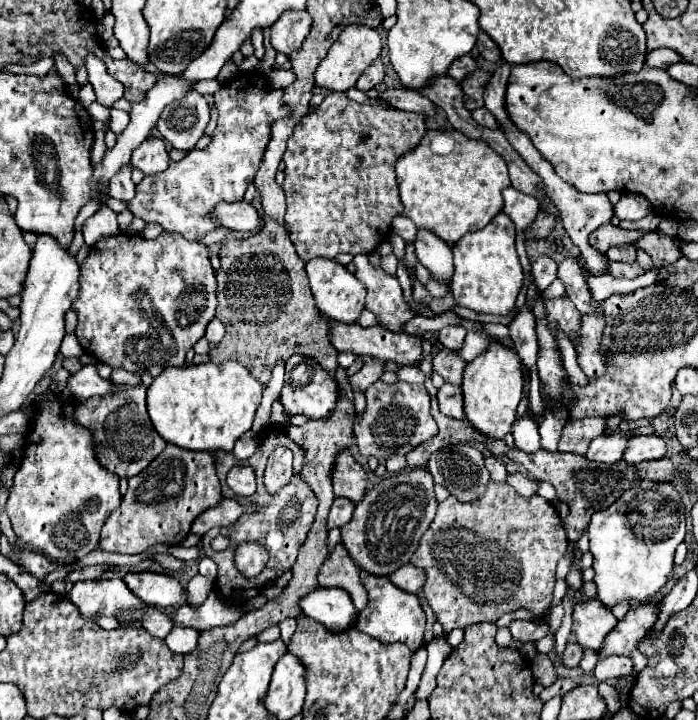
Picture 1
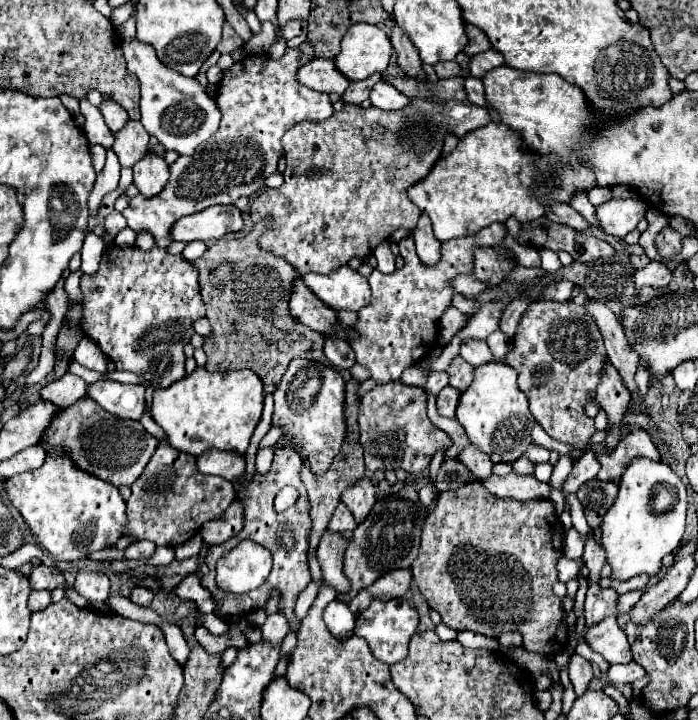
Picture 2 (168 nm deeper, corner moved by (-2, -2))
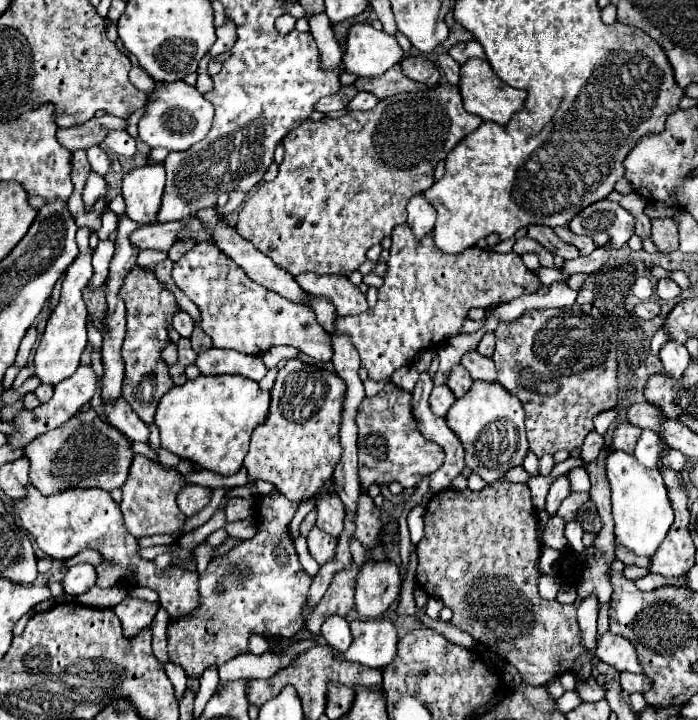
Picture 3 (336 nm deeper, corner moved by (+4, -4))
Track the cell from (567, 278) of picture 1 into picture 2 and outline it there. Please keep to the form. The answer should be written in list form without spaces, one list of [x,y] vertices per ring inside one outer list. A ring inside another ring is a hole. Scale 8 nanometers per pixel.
[[[587,298],[583,308],[597,322],[609,360],[613,362],[613,366],[617,366],[617,370],[623,376],[631,394],[637,394],[637,386],[633,382],[633,376],[635,376],[635,370],[637,370],[639,356],[629,348],[625,332],[619,324],[617,316],[611,312],[611,308],[607,304],[601,304],[595,298]]]

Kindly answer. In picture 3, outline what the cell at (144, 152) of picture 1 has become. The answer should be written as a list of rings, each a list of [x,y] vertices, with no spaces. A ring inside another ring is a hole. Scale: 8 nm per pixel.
[[[161,164],[141,166],[123,176],[121,196],[127,204],[127,216],[139,224],[155,224],[165,188],[165,168]]]

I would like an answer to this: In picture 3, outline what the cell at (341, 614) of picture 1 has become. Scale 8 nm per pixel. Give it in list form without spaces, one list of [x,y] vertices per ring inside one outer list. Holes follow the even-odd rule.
[[[329,616],[321,628],[321,636],[327,644],[339,652],[345,652],[351,646],[351,630],[349,622],[341,616]]]

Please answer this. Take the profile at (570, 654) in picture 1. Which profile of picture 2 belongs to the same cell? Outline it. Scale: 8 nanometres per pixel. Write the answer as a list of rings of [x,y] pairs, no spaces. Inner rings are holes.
[[[573,654],[571,660],[569,660],[569,678],[571,678],[571,684],[575,688],[575,694],[581,696],[589,682],[593,680],[593,672],[591,672],[591,662],[581,658],[579,654]]]

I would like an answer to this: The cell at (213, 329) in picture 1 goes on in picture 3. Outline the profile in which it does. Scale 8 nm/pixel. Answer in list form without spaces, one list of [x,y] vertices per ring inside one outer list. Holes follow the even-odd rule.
[[[177,310],[177,312],[175,312],[175,316],[173,316],[173,320],[171,320],[171,326],[173,326],[183,338],[189,338],[191,332],[193,332],[193,320],[191,320],[191,316],[189,316],[187,312],[183,312],[183,310]]]

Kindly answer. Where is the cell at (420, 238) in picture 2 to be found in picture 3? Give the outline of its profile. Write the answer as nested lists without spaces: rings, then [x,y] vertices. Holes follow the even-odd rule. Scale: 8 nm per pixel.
[[[417,194],[415,198],[409,200],[407,214],[409,214],[407,224],[411,224],[411,230],[417,238],[423,238],[427,232],[431,232],[435,218],[437,218],[435,208],[431,206],[431,202],[425,200],[423,194]]]

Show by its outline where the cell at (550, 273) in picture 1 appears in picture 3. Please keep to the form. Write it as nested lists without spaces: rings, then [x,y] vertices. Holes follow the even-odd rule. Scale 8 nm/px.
[[[487,332],[483,338],[481,338],[481,342],[479,342],[479,346],[477,346],[477,352],[481,354],[481,356],[493,356],[493,350],[495,350],[495,334],[493,332]]]

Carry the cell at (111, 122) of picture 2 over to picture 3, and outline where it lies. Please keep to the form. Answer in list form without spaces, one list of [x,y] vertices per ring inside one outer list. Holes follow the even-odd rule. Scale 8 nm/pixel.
[[[109,132],[105,138],[105,144],[119,156],[131,158],[135,156],[137,148],[135,148],[135,138],[131,138],[127,132]]]

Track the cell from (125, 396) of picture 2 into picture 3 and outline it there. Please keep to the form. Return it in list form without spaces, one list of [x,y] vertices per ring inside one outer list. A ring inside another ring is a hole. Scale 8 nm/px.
[[[119,398],[115,404],[105,404],[105,414],[109,422],[123,432],[131,442],[147,442],[149,440],[149,428],[141,418],[131,410],[131,406]]]

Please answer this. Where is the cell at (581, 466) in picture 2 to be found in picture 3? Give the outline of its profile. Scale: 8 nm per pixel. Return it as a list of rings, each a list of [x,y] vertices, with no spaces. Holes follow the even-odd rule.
[[[561,476],[557,478],[551,488],[549,488],[549,494],[547,494],[547,500],[545,500],[545,510],[549,512],[549,516],[553,516],[557,512],[557,508],[561,506],[561,502],[569,496],[569,478],[567,476]]]

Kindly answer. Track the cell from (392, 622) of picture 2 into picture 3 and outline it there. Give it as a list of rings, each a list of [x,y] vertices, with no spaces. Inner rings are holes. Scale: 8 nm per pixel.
[[[389,620],[351,622],[353,644],[347,652],[339,652],[335,660],[359,662],[369,668],[383,668],[393,662],[397,654],[397,632]]]

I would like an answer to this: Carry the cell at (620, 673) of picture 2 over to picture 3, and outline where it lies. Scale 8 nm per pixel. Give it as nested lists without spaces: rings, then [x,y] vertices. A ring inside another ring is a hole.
[[[621,672],[621,688],[627,694],[645,694],[647,690],[651,690],[651,680],[645,674],[631,674],[631,672]]]

